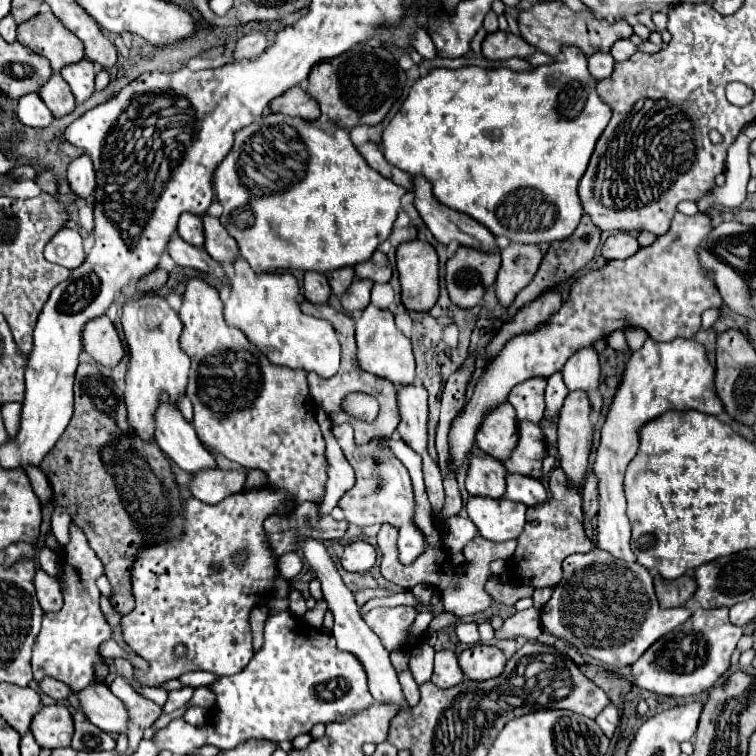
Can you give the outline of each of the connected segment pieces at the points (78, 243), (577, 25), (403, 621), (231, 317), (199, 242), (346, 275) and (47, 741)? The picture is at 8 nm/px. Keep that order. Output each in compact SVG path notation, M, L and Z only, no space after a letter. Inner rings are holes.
M71 228L59 230L45 246L45 258L67 270L75 270L85 260L83 238L79 236L77 230L71 230Z
M537 2L531 8L521 10L517 18L517 26L521 38L525 38L531 46L553 58L561 52L563 44L577 46L583 50L585 56L591 56L595 52L609 52L609 48L617 40L629 38L633 34L633 28L625 20L609 22L605 18L603 20L595 18L591 12L573 12L563 2Z
M397 606L397 608L373 608L369 612L369 628L373 632L381 632L383 646L405 646L407 628L413 624L417 612L413 606Z
M239 256L233 262L235 276L231 278L231 296L225 302L225 320L231 326L237 326L245 332L245 336L277 366L289 366L289 368L301 368L305 372L317 372L323 378L331 378L339 370L339 340L333 330L331 322L317 320L313 316L307 316L299 308L299 284L291 272L269 272L269 274L255 274L249 264Z
M181 214L177 232L179 232L179 236L181 236L185 242L189 242L189 244L193 244L193 246L197 246L197 248L203 246L203 222L201 222L201 216Z
M345 266L341 270L333 270L333 272L327 274L329 286L331 286L331 290L333 290L335 296L341 296L349 288L349 284L353 282L353 278L355 278L355 272L353 272L351 266Z
M61 704L43 706L31 720L31 734L41 748L63 748L71 744L73 718Z

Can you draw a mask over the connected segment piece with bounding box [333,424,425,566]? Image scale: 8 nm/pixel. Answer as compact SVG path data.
M351 424L333 426L333 436L339 442L345 458L349 460L357 476L355 486L349 492L345 492L345 496L337 504L343 510L345 520L359 528L371 524L395 526L399 530L399 560L405 566L411 564L413 560L419 558L419 554L423 554L425 536L415 524L415 498L413 498L413 486L407 468L379 440L371 440L360 446L355 444Z

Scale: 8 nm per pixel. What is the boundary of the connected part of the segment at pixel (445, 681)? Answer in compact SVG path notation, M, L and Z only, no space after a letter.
M439 650L435 652L435 670L431 676L431 682L439 688L451 688L463 682L463 672L457 662L457 654L451 650Z

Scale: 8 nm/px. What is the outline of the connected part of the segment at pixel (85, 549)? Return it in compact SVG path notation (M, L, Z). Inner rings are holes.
M71 522L69 526L69 544L65 546L65 550L67 552L61 576L61 590L65 604L59 612L43 614L43 624L33 644L33 676L35 680L51 676L71 686L73 692L77 692L87 684L95 682L93 664L99 658L97 648L101 642L111 638L111 626L107 624L99 608L101 592L95 586L95 580L103 576L103 564L97 558L97 554L93 554L85 534L75 522Z

